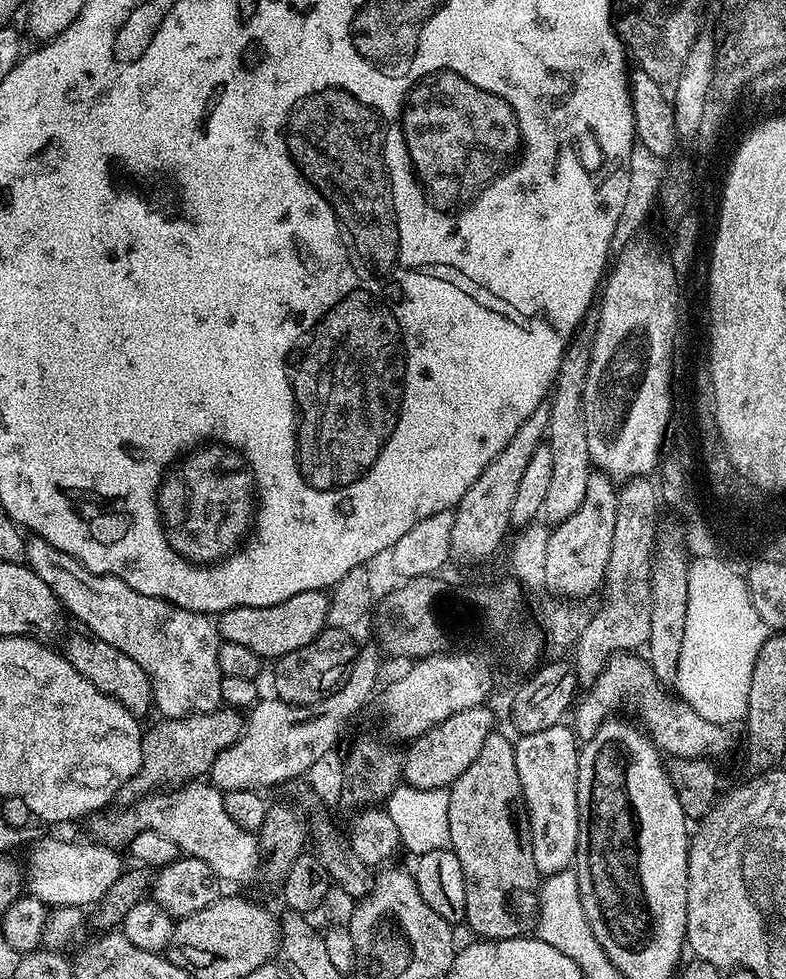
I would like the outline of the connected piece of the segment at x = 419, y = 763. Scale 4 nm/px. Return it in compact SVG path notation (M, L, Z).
M488 706L458 710L450 718L446 718L438 726L417 736L407 745L404 757L403 783L414 786L418 790L434 790L448 788L474 762L478 750L482 750L482 742L493 735L492 712Z

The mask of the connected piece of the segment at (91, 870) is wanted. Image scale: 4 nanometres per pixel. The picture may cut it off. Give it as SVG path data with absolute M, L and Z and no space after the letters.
M40 840L32 848L26 862L26 888L33 896L37 896L44 905L76 907L83 909L84 904L95 906L107 896L108 892L119 882L120 875L125 871L126 864L120 861L115 847L91 842L92 844L71 844L68 840Z

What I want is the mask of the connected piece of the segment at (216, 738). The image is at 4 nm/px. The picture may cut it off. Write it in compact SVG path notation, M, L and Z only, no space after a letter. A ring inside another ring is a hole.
M222 706L216 711L183 716L181 719L164 718L141 735L141 771L146 777L170 785L180 786L192 779L207 775L216 756L237 742L243 728L243 715L237 710Z

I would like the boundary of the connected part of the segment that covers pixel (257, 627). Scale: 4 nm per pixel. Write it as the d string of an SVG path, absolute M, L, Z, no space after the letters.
M306 590L274 606L238 606L219 613L216 629L220 632L221 641L238 642L238 646L246 646L246 650L254 650L254 654L272 662L290 654L290 650L310 646L320 631L328 627L328 598L327 591Z

